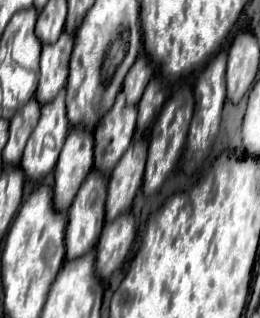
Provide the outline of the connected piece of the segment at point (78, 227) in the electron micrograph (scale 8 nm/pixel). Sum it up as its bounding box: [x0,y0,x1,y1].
[66,174,106,260]

